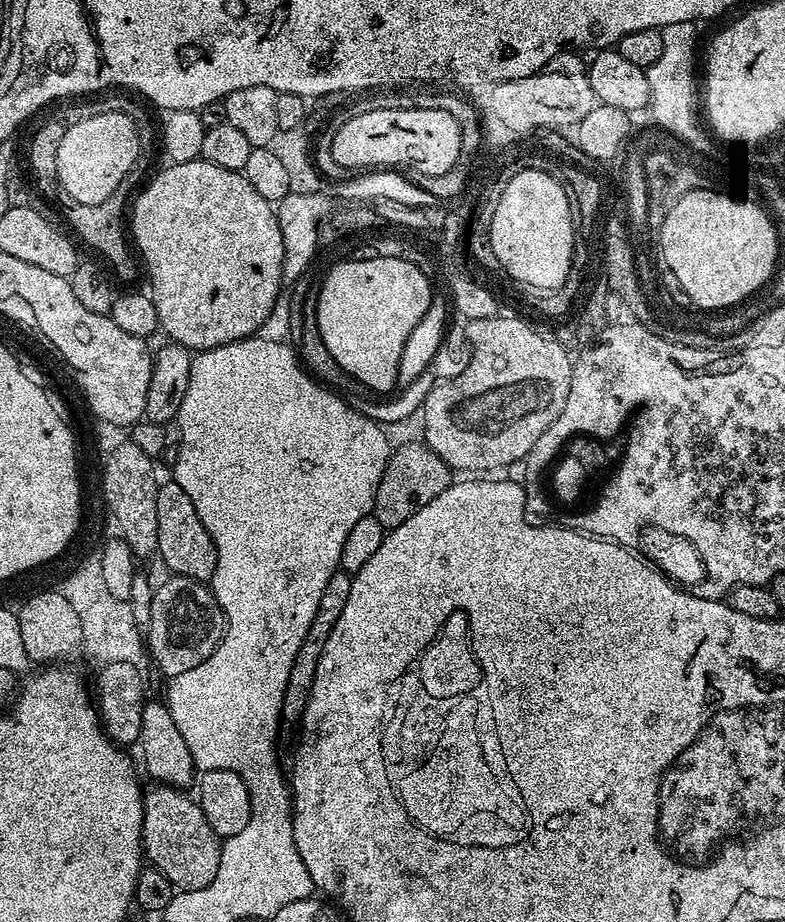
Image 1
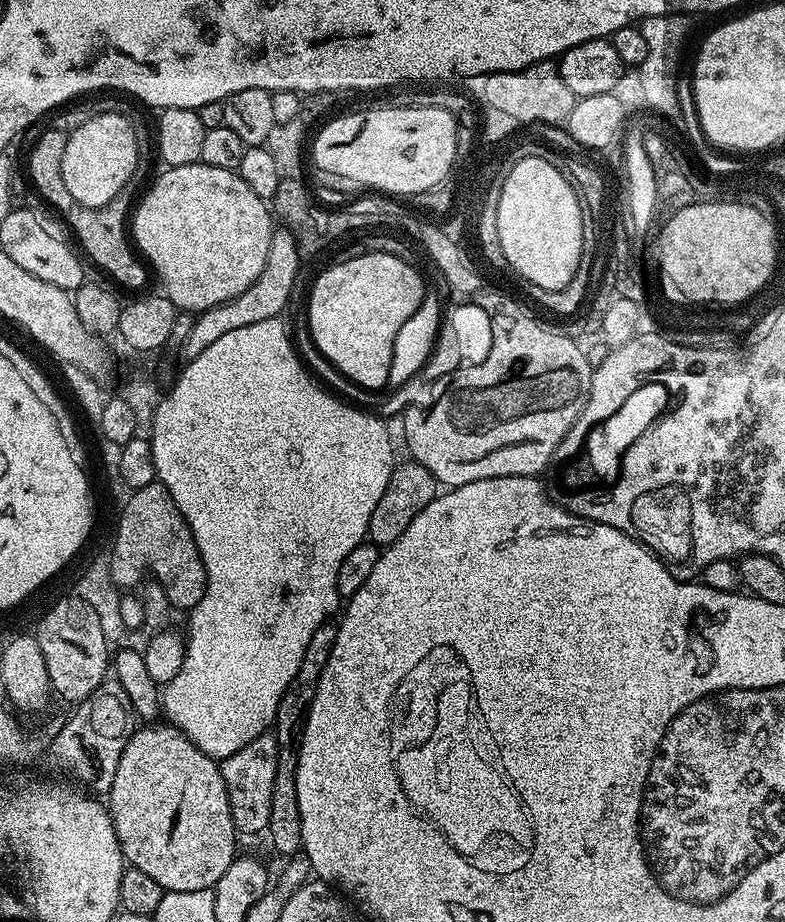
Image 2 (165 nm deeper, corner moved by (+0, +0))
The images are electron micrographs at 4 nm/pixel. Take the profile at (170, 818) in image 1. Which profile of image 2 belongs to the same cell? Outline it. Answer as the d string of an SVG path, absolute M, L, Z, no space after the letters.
M152 722L147 726L137 727L136 731L133 732L122 750L122 758L118 758L118 770L114 770L114 782L106 794L106 807L109 814L112 815L114 830L125 861L131 867L143 870L148 877L154 878L154 882L158 882L158 886L162 886L165 892L213 889L218 880L222 878L222 874L226 873L227 868L238 856L238 850L236 850L238 833L234 826L234 818L230 814L230 802L226 794L224 779L220 773L219 763L202 750L198 750L190 738L183 736L180 731L167 722Z

